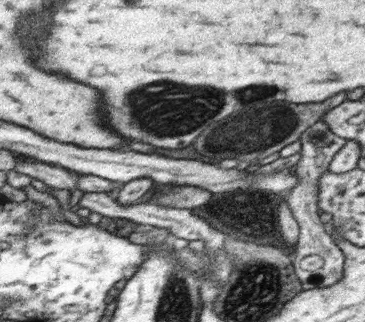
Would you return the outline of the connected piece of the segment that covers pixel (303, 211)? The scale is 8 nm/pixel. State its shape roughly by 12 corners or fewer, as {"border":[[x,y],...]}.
{"border":[[320,120],[299,137],[285,198],[299,225],[302,290],[342,281],[345,255],[318,214],[319,179],[347,139]]}

